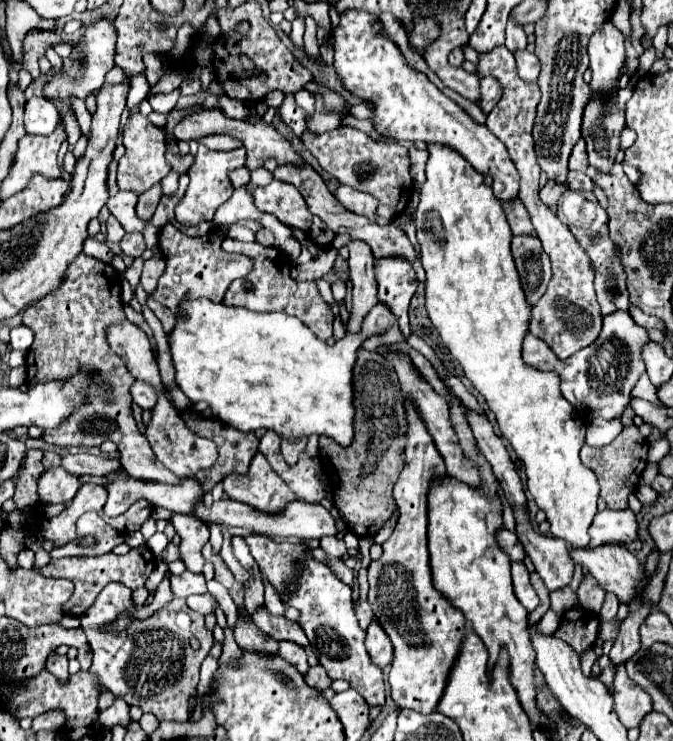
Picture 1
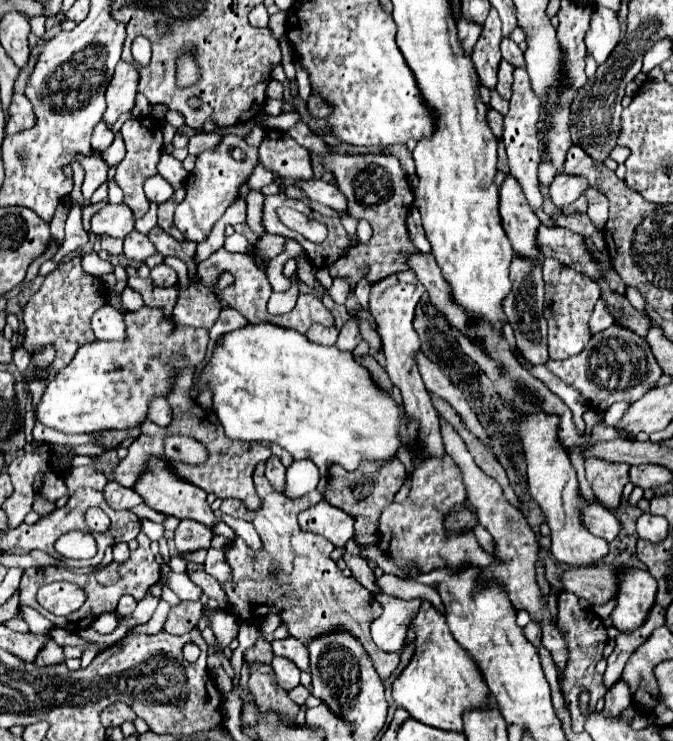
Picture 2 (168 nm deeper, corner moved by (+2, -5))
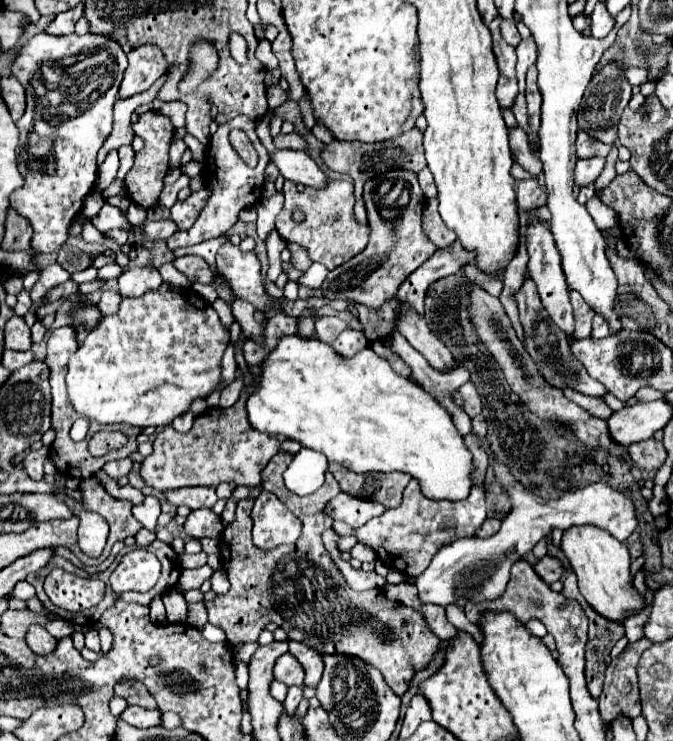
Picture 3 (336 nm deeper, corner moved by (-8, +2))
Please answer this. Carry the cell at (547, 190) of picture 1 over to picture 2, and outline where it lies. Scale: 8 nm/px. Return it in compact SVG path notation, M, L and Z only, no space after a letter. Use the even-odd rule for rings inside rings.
M558 174L552 184L550 184L550 200L562 208L562 206L568 206L572 204L580 194L582 190L586 190L588 182L584 178L578 178L578 176L568 176L568 174Z

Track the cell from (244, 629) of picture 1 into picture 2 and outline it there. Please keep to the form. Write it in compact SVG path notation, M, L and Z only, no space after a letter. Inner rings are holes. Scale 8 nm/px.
M252 662L248 688L256 704L260 704L260 708L280 708L280 712L284 712L284 716L288 716L290 720L296 718L298 704L290 700L284 688L280 688L270 664Z

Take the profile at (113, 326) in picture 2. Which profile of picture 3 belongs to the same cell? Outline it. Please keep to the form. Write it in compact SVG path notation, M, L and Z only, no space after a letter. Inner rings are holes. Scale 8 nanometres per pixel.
M102 291L102 297L100 297L100 303L98 303L98 309L102 311L102 315L110 315L110 313L116 313L118 309L118 301L120 301L120 293L116 291Z

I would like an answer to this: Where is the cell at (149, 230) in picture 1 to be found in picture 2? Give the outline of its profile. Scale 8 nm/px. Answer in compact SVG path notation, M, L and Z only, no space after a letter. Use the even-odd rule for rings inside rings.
M150 204L150 210L140 220L136 220L136 230L148 234L154 226L156 226L156 204Z

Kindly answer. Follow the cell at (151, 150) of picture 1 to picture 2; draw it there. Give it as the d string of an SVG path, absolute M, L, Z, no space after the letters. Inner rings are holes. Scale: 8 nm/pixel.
M134 118L134 120L128 120L128 122L122 124L122 136L124 136L124 144L126 144L126 156L118 164L114 180L122 188L124 202L132 208L134 216L142 218L148 212L148 208L150 208L150 202L144 196L142 184L150 176L158 174L156 166L158 166L158 160L162 156L162 144L164 144L164 140L162 140L162 128L160 128L160 122L156 122L154 118Z

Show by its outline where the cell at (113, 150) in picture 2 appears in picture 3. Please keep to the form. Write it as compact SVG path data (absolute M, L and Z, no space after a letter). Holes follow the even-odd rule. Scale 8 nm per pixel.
M124 145L124 147L118 149L118 153L120 153L120 169L118 169L116 179L124 181L126 173L130 171L130 167L132 167L132 163L134 163L134 149L132 149L131 145Z

